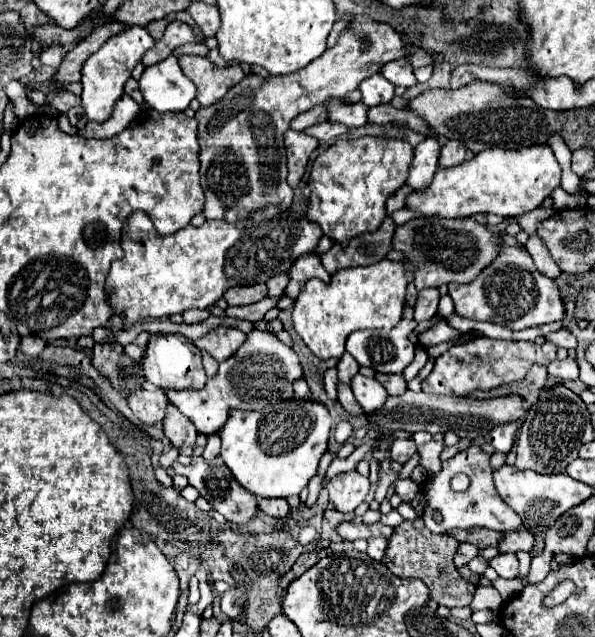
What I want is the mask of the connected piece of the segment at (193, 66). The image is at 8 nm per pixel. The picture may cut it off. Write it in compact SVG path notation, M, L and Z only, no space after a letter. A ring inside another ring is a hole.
M180 55L178 63L184 75L196 85L196 99L202 107L218 103L228 89L244 77L240 65L218 67L208 57L200 55Z

